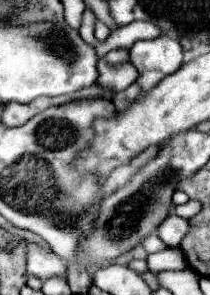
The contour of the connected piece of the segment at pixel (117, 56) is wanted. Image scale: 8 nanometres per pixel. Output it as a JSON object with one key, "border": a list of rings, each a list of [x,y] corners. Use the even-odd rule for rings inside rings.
{"border":[[[118,48],[118,50],[112,50],[104,56],[104,60],[110,64],[110,66],[118,66],[118,64],[124,64],[128,62],[128,50],[124,48]]]}

